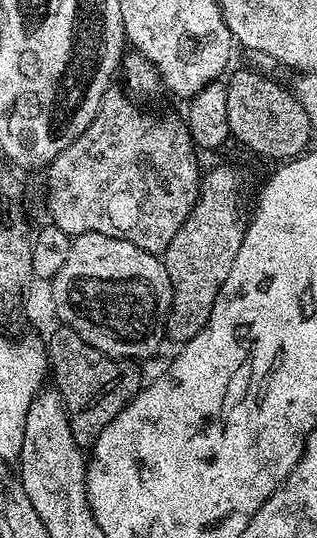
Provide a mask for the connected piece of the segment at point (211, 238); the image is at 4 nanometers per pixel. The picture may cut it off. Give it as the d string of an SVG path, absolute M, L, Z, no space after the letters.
M217 165L201 178L201 190L191 215L175 231L175 239L166 247L163 260L171 279L171 307L165 320L165 335L171 342L195 339L215 307L215 299L223 287L223 279L239 255L243 243L243 217L237 204L241 201L241 177L229 165Z

